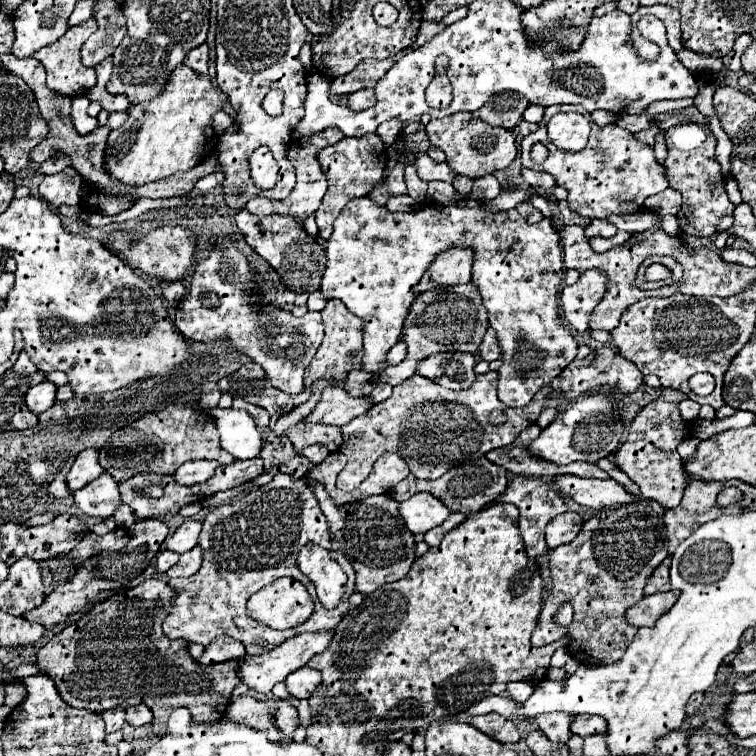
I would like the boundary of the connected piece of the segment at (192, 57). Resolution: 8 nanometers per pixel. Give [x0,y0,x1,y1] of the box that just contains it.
[184,44,208,74]

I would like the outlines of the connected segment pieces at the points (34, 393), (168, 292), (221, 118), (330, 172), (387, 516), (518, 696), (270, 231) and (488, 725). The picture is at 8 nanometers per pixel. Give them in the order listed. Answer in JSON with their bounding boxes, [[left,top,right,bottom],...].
[[26,380,56,414],[160,281,186,306],[214,110,238,134],[316,134,388,240],[310,482,414,594],[506,682,532,702],[236,210,328,294],[468,714,520,743]]

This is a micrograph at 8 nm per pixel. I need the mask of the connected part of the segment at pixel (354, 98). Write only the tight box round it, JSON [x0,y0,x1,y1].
[348,90,376,112]

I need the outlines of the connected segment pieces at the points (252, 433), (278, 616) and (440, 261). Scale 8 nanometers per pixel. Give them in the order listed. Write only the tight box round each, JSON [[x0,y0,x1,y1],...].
[[208,406,264,460],[246,577,314,630],[416,248,474,292]]

